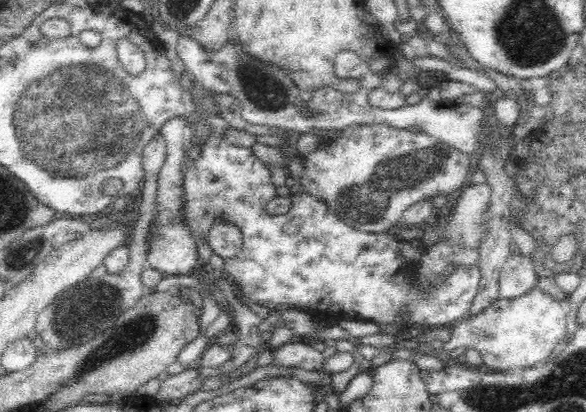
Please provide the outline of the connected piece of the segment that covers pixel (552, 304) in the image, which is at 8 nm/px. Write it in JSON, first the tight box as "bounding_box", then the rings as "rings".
{"bounding_box":[443,289,567,371],"rings":[[[531,289],[519,298],[499,297],[489,304],[481,314],[465,318],[450,329],[449,340],[443,342],[445,352],[455,348],[474,348],[480,353],[482,368],[491,371],[509,371],[517,368],[531,368],[544,362],[553,354],[557,345],[566,339],[567,308],[559,299]]]}

